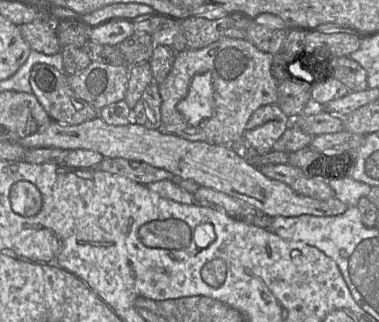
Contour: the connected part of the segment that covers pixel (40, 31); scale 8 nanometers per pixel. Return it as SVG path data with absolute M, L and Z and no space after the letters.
M44 17L19 27L24 40L32 50L45 55L61 52L63 47L57 38L54 21Z

